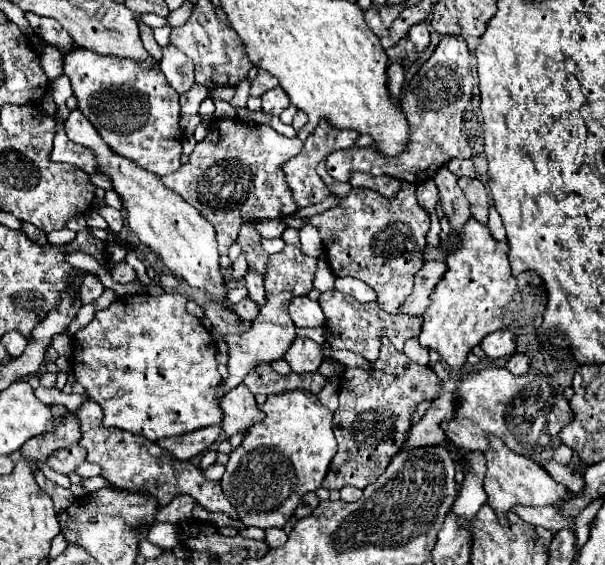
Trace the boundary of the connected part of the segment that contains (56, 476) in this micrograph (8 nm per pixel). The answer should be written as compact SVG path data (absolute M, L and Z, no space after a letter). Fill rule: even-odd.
M40 461L35 462L35 465L39 470L42 470L44 475L48 479L50 479L57 485L64 487L66 489L70 488L71 482L67 475L63 475L63 474L53 471L51 468L49 468L49 466L46 463L43 463Z

